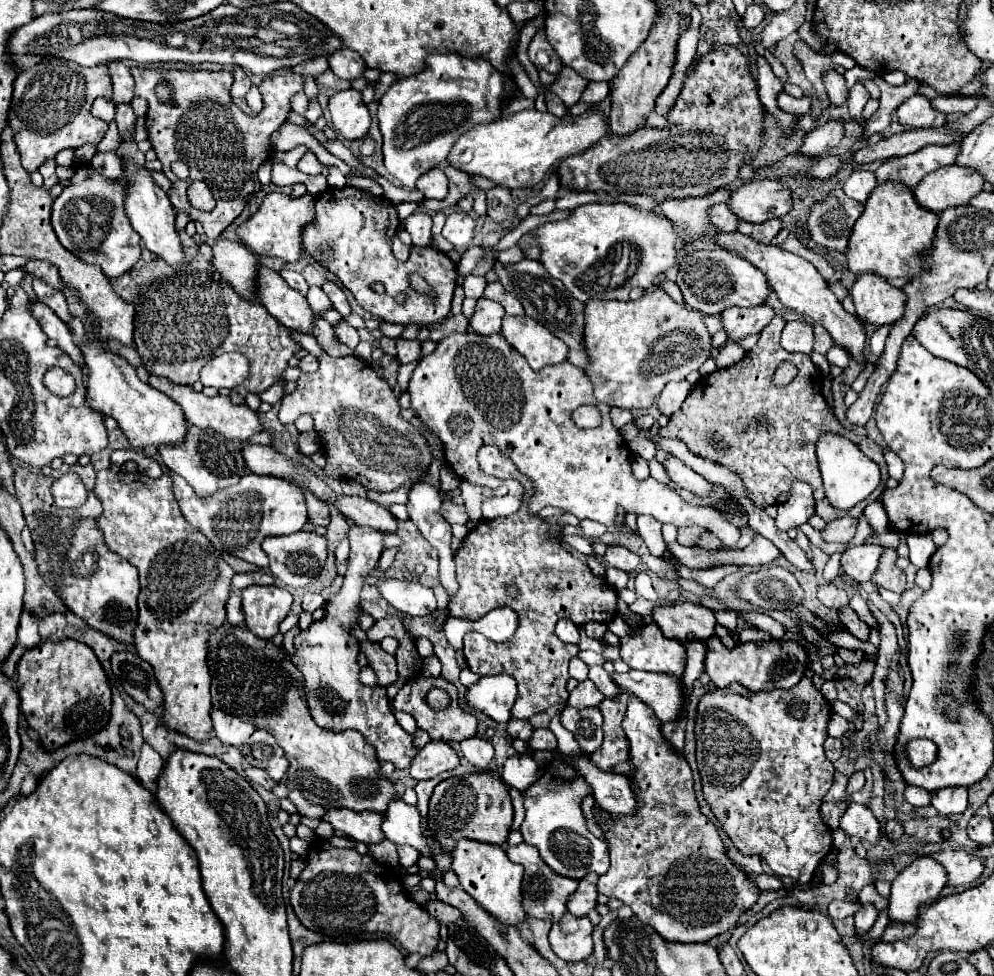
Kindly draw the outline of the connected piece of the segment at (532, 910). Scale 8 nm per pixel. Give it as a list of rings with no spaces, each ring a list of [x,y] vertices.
[[[518,844],[518,846],[508,846],[506,854],[512,862],[518,862],[524,866],[524,880],[522,880],[522,908],[528,918],[538,918],[538,920],[550,920],[558,922],[562,914],[566,914],[566,902],[570,894],[578,888],[578,880],[554,874],[546,862],[542,862],[538,850],[528,844]]]

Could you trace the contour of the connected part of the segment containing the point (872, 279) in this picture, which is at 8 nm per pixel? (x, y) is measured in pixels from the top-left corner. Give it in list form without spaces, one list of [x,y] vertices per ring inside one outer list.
[[[862,274],[854,282],[850,296],[856,306],[856,316],[870,324],[888,324],[902,318],[906,296],[878,274]]]

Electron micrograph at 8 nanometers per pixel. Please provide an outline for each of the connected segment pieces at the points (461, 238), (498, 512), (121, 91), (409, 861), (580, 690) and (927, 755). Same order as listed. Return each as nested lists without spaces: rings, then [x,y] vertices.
[[[454,212],[446,218],[442,236],[454,244],[454,248],[464,250],[472,244],[474,238],[474,226],[476,222],[472,220],[472,216],[468,216],[466,212]]]
[[[502,494],[502,496],[492,496],[488,498],[484,504],[482,504],[482,516],[484,520],[490,520],[490,518],[496,518],[496,516],[508,516],[512,510],[508,506],[508,498],[510,494]]]
[[[110,62],[108,70],[114,84],[114,100],[128,104],[134,98],[134,78],[130,68],[124,62]]]
[[[398,846],[398,856],[400,856],[400,864],[404,866],[404,868],[410,868],[410,866],[414,866],[416,862],[418,862],[418,854],[414,852],[414,848],[410,848],[410,846]]]
[[[584,680],[574,688],[574,692],[568,698],[568,704],[574,708],[588,708],[588,706],[598,706],[602,700],[604,700],[604,694],[596,690],[594,682]]]
[[[912,740],[912,742],[908,742],[906,752],[908,752],[908,760],[916,768],[928,766],[936,760],[936,746],[930,740]]]

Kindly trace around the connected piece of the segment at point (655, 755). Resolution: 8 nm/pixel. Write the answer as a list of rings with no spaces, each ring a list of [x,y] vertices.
[[[630,696],[622,728],[630,740],[630,758],[636,764],[632,790],[638,806],[636,816],[614,816],[616,822],[602,826],[610,850],[610,868],[600,876],[598,892],[622,900],[642,922],[650,924],[668,942],[710,942],[710,938],[736,926],[740,914],[758,900],[760,890],[750,884],[744,872],[726,856],[726,846],[716,826],[700,812],[688,762],[676,756],[670,744],[666,744],[660,734],[660,720],[640,698]]]

